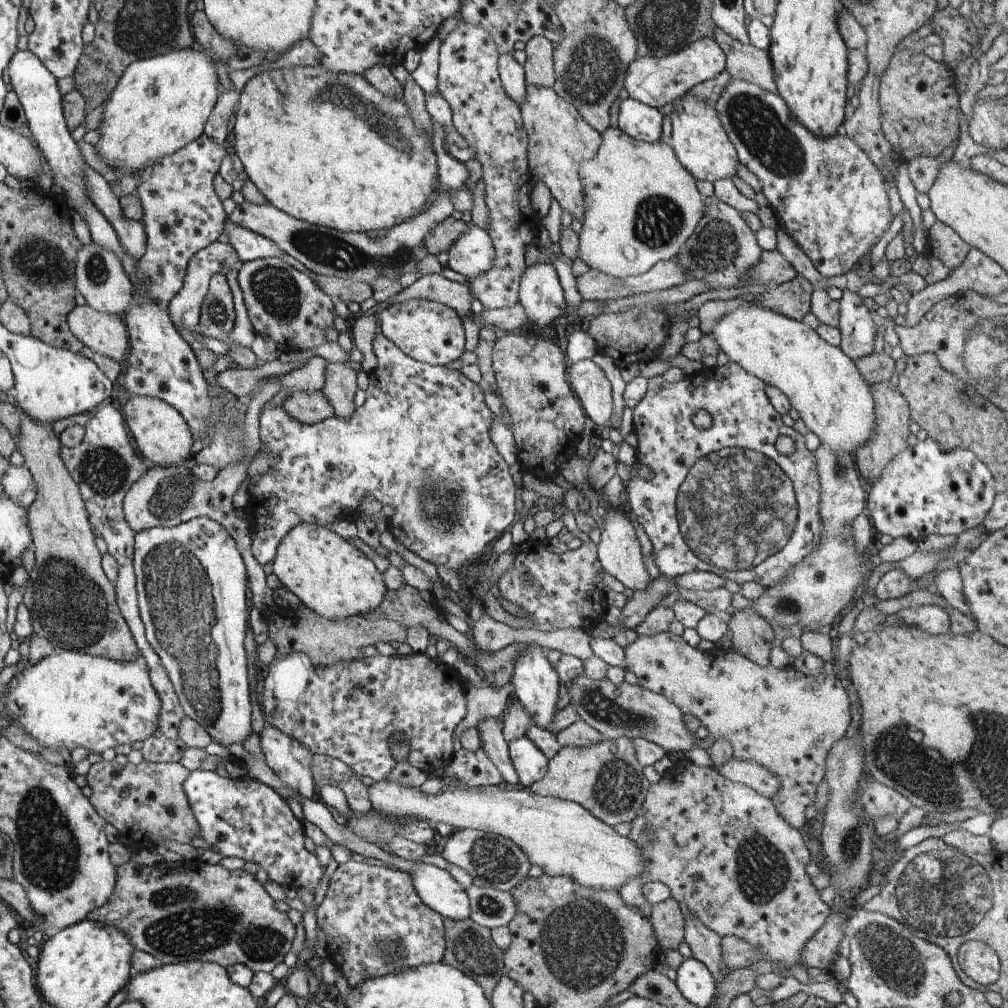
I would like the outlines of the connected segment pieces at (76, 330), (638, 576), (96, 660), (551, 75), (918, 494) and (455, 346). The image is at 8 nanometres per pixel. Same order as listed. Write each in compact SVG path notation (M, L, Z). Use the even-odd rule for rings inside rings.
M88 304L78 305L69 314L69 323L72 334L77 335L93 352L119 363L126 359L126 326L114 313L97 311Z
M603 507L598 522L604 527L601 532L600 544L597 546L598 560L603 570L620 580L625 588L631 588L634 592L646 590L654 578L645 568L641 544L638 542L633 524L625 510L619 511Z
M74 650L54 651L20 672L11 671L6 689L5 709L10 714L11 724L24 728L32 738L36 738L38 744L52 750L85 748L89 753L101 754L107 748L131 745L135 740L145 741L157 729L161 712L161 699L142 656L121 663Z
M536 35L525 44L526 61L523 65L528 85L552 88L555 83L554 44Z
M928 436L926 440L895 456L885 466L881 477L871 488L867 488L867 515L879 533L890 534L894 539L904 537L919 542L930 535L958 536L988 520L987 514L997 494L994 484L995 478L989 467L969 448L955 447L954 450L946 451L938 441Z
M428 299L386 304L376 309L380 330L406 356L431 365L450 364L465 352L465 330L459 314L449 306Z

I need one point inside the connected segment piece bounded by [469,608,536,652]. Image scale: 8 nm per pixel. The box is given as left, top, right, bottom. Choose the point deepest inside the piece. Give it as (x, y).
(488, 635)

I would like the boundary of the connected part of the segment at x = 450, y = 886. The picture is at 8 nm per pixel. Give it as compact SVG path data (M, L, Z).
M420 861L413 864L408 874L412 877L416 894L429 909L452 920L469 917L470 903L466 891L446 869Z

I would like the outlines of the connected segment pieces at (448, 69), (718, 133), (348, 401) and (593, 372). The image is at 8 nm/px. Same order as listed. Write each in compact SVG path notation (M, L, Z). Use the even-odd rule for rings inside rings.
M460 8L455 16L459 20L456 30L448 34L439 48L439 69L437 72L437 90L449 102L453 127L467 140L473 148L475 158L480 161L485 180L485 203L489 210L488 234L495 248L493 267L484 274L467 281L484 309L509 309L519 302L519 284L521 274L527 266L525 261L526 246L534 242L534 232L542 224L538 214L531 208L528 196L531 196L533 173L529 167L529 136L523 123L521 108L506 94L498 72L499 59L491 34L482 26L468 25L460 16Z
M688 94L672 103L674 110L669 115L672 122L670 140L680 164L698 181L705 180L713 184L720 179L732 179L737 174L736 168L740 162L715 105Z
M327 362L325 383L322 392L333 406L334 416L350 419L354 412L354 394L356 394L356 378L358 374L345 363Z
M592 359L579 360L570 367L569 382L579 398L590 425L606 426L614 403L612 387L602 368Z

